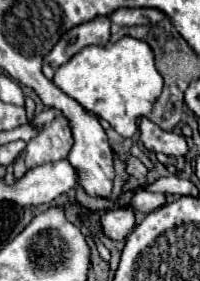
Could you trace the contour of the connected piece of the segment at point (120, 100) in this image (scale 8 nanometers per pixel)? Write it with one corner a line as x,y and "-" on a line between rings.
125,36
105,48
83,48
55,72
53,84
67,96
75,98
85,110
93,112
101,120
107,120
123,138
131,138
137,132
137,118
147,116
153,110
153,102
163,88
163,78
155,72
149,44

